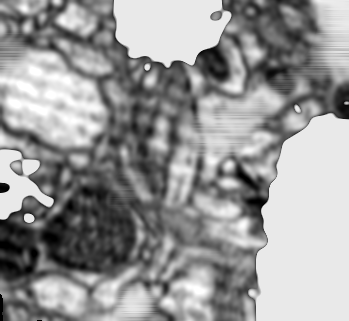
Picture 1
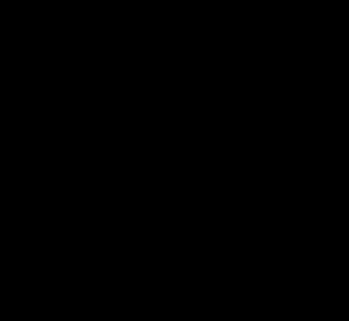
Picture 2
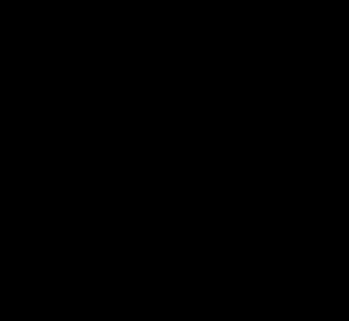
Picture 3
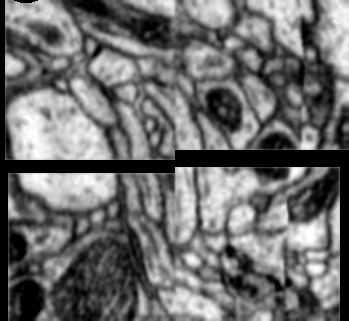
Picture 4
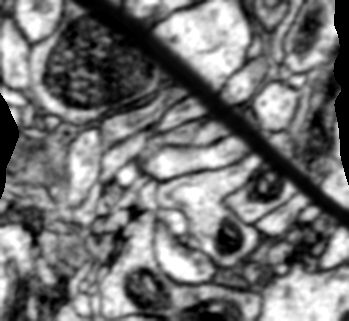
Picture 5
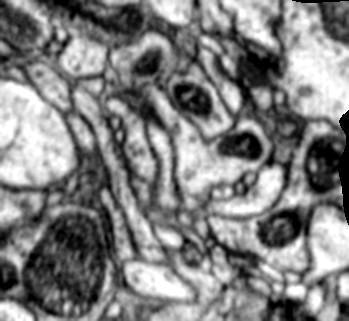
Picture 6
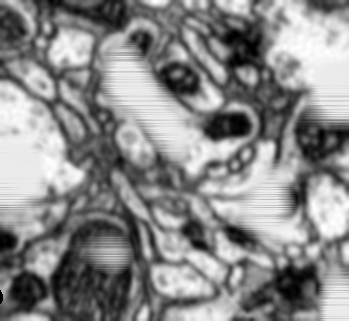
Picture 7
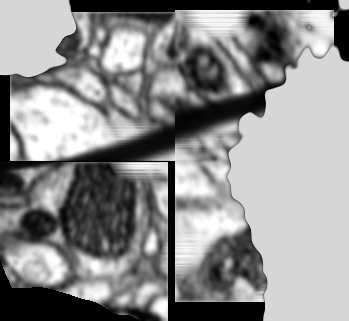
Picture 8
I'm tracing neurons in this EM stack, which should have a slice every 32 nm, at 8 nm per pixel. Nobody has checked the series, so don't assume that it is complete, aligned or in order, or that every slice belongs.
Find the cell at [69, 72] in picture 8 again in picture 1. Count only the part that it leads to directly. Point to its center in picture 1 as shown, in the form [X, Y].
[91, 61]

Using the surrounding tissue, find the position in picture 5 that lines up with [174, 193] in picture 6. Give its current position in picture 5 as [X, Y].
[174, 172]

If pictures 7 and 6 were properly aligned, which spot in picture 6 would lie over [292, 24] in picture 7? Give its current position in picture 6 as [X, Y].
[308, 51]

